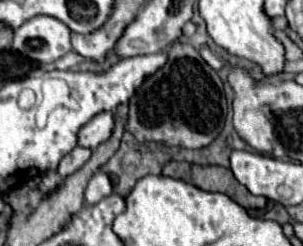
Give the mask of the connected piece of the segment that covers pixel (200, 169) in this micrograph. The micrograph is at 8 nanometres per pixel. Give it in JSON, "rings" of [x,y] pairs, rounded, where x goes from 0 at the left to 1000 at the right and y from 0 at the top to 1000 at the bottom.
{"rings":[[[630,671],[624,736],[670,776],[756,793],[809,850],[868,850],[881,833],[875,801],[828,793],[809,760],[795,760],[795,744],[782,744],[782,728],[769,728],[769,703],[756,687],[723,671]]]}

